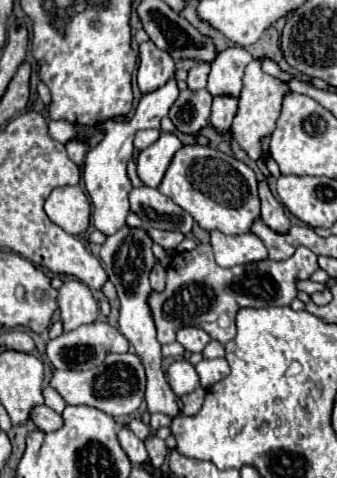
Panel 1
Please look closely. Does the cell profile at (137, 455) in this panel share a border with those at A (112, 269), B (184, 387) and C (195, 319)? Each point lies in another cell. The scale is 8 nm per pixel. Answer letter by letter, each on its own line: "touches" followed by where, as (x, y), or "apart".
A: apart
B: apart
C: apart

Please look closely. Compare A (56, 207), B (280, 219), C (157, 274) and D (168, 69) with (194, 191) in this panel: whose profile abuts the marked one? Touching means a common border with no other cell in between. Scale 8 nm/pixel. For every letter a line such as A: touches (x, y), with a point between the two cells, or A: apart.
A: apart
B: touches (259, 199)
C: apart
D: apart

